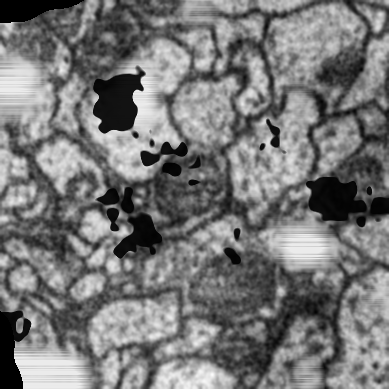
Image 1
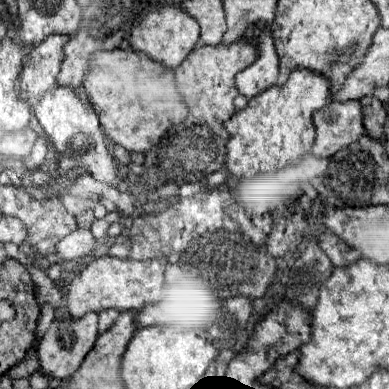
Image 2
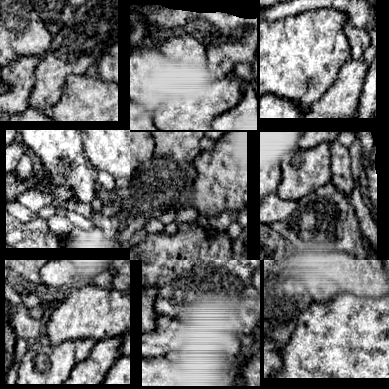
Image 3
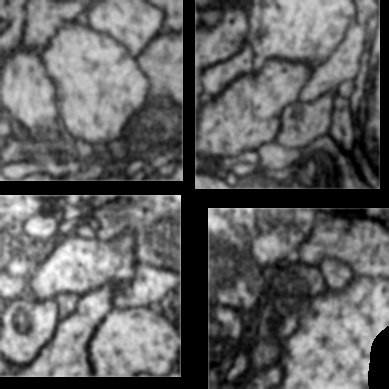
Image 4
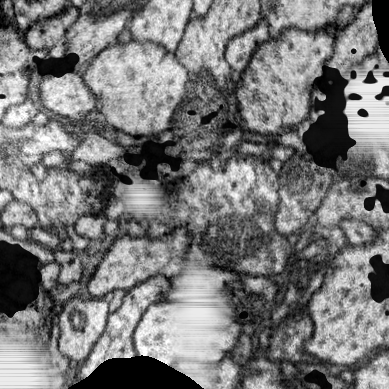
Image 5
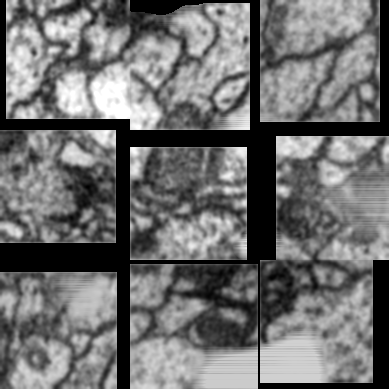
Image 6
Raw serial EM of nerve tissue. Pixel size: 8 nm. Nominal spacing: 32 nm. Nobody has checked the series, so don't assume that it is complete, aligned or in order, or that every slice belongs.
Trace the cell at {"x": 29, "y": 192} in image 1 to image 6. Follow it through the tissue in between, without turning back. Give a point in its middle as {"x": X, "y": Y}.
{"x": 26, "y": 114}

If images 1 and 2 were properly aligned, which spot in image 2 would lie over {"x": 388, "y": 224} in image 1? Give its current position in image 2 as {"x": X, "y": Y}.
{"x": 378, "y": 216}

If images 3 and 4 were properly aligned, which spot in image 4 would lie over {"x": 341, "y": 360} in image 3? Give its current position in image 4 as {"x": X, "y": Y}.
{"x": 352, "y": 347}

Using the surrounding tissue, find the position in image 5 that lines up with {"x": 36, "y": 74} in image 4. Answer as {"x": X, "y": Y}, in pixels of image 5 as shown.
{"x": 75, "y": 87}

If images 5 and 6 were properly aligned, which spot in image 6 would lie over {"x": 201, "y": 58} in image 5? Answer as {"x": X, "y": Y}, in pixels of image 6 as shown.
{"x": 184, "y": 99}

